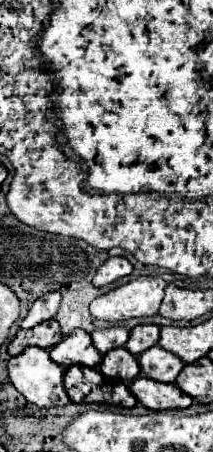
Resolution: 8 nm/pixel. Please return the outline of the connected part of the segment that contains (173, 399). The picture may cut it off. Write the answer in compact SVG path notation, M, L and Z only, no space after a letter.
M138 376L130 382L130 392L136 396L136 400L146 406L148 410L170 410L170 408L188 408L192 404L192 398L188 394L182 394L176 384L162 384L152 382L146 376Z

